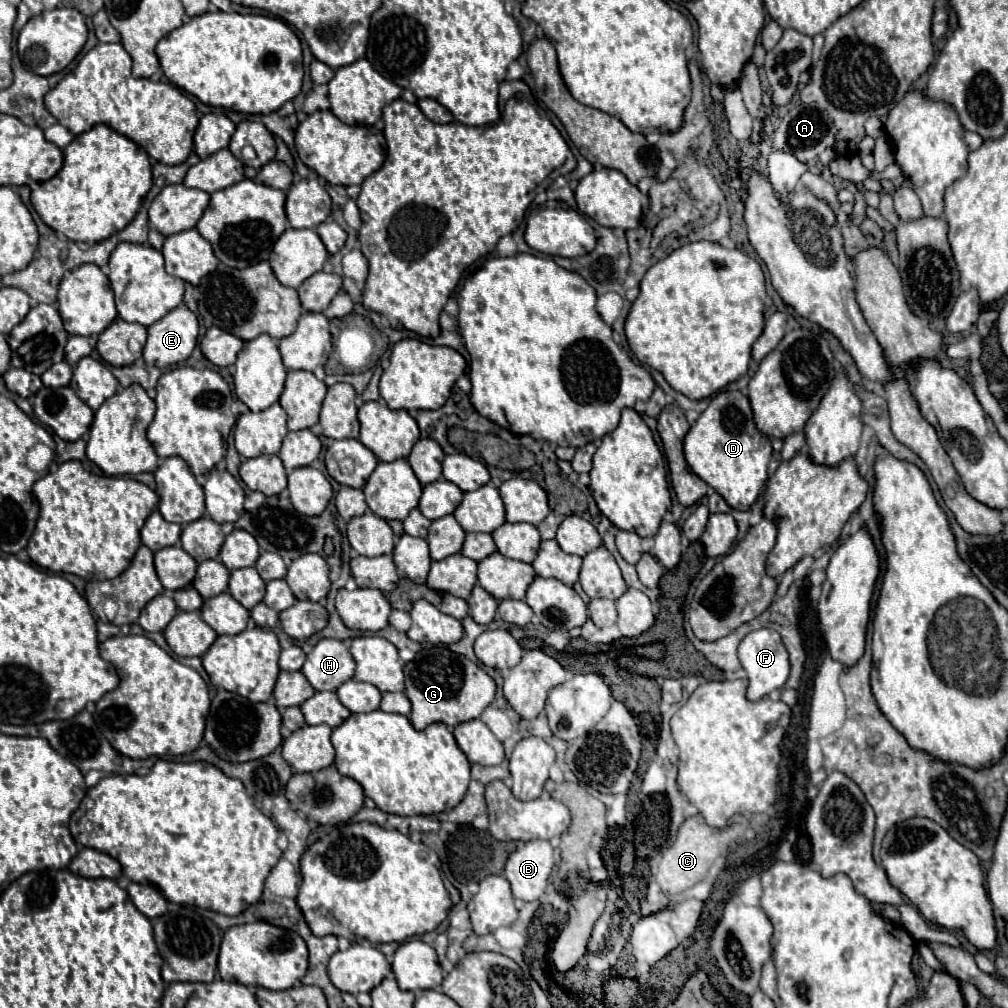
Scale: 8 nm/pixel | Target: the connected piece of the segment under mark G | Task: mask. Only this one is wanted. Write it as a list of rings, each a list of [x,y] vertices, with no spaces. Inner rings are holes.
[[[427,646],[405,664],[405,694],[411,700],[411,724],[415,730],[425,730],[433,722],[457,726],[459,722],[475,720],[495,698],[493,678],[475,662],[451,652],[447,646]]]

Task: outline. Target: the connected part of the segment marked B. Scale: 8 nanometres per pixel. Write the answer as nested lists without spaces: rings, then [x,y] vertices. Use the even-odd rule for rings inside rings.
[[[531,840],[517,846],[505,864],[505,878],[519,900],[539,900],[555,866],[555,852],[547,840]]]

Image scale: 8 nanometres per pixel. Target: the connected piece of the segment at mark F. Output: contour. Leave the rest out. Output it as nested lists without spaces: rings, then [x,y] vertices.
[[[759,628],[759,630],[749,632],[739,644],[739,660],[749,676],[747,698],[751,702],[761,700],[763,696],[767,696],[769,692],[777,688],[783,688],[789,678],[789,654],[787,654],[787,648],[783,646],[779,632],[773,628]]]

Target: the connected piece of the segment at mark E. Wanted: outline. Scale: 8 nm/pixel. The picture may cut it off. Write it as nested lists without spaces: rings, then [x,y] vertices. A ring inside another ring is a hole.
[[[177,306],[159,322],[151,324],[147,332],[149,338],[143,348],[145,364],[167,368],[191,356],[193,348],[197,346],[199,322],[187,306]]]

